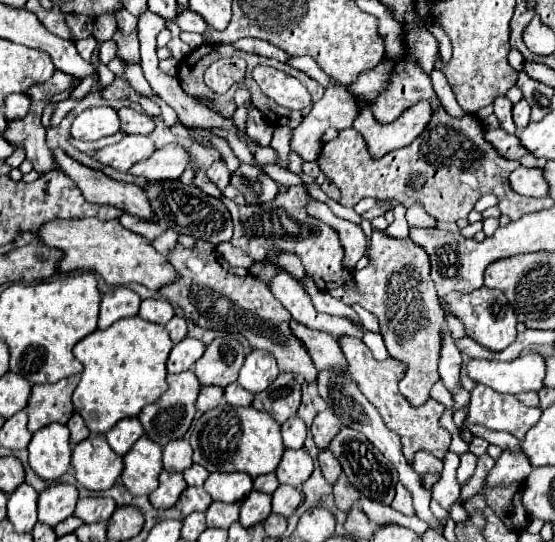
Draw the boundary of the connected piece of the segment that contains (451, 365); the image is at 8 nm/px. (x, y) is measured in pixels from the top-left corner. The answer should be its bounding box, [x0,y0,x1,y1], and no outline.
[438,322,470,409]

